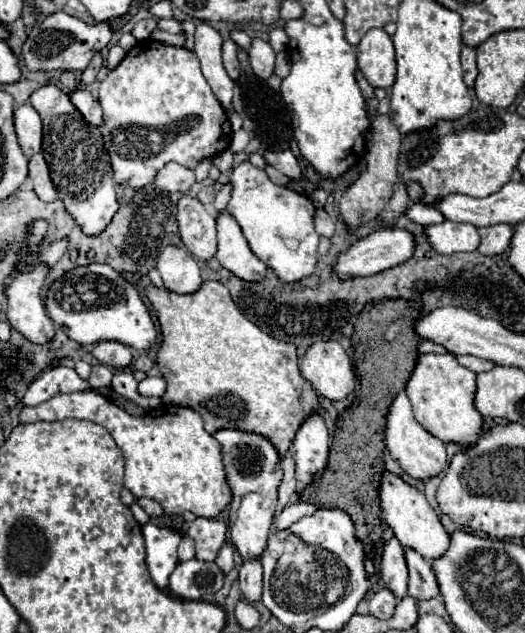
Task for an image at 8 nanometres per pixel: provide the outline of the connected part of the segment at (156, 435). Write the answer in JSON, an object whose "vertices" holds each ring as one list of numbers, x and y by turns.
{"vertices":[[76,391,56,395,36,407,22,407,20,411,20,423,24,425,60,419,86,419,102,425,122,449,126,461,124,487,130,489,136,499,150,497,158,501,166,515,192,511,198,517,216,517,232,501,224,479,220,445,204,431,202,417,194,409,160,405,142,417,132,417,98,391]]}

